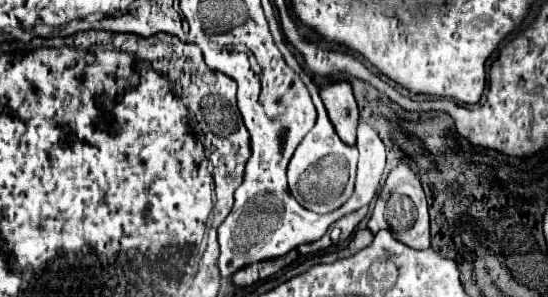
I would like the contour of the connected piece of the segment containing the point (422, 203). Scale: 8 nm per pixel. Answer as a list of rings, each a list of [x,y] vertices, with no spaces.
[[[400,161],[396,169],[390,171],[368,221],[368,229],[378,233],[380,229],[390,229],[398,241],[412,249],[428,249],[430,247],[430,221],[428,221],[428,203],[422,189],[420,179],[410,169],[406,161]]]

